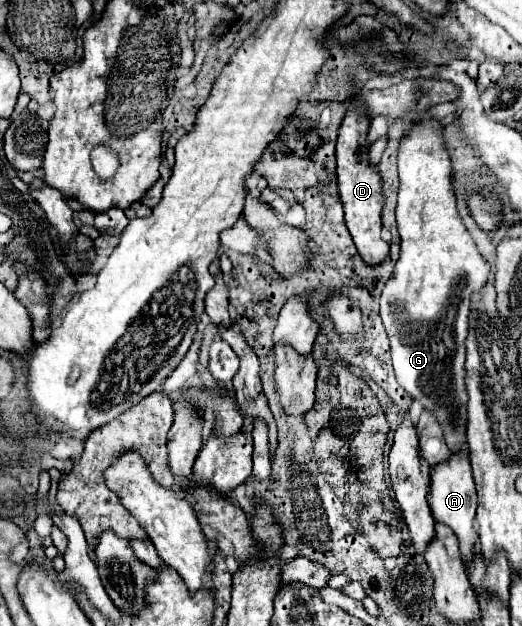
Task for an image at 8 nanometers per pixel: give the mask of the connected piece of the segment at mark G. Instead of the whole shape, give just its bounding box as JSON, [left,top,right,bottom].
[379,110,491,452]

